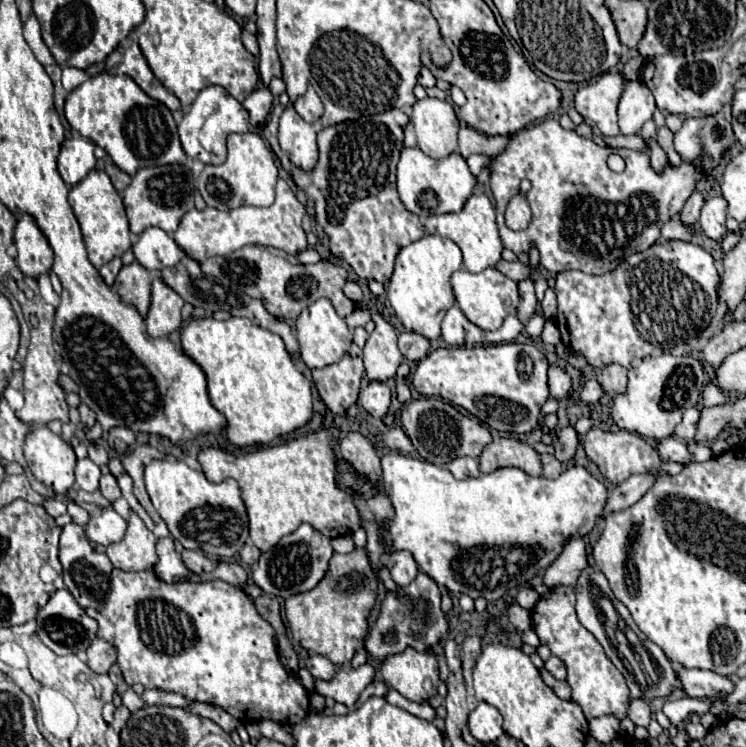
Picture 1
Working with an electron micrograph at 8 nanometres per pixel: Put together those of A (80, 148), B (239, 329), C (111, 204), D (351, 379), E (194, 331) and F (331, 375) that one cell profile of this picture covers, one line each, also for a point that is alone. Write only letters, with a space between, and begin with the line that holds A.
A
B E
C
D F

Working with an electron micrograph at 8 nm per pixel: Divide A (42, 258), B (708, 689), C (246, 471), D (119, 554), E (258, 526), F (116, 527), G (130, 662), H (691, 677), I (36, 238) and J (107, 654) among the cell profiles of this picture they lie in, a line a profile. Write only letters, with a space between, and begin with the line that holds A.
A I
B H
C E
D
F
G
J

